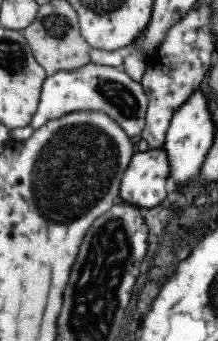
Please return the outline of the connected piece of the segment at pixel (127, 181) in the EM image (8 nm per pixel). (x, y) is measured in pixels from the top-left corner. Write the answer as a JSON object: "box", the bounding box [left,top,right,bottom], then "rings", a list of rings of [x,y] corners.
{"box":[116,148,169,210],"rings":[[[163,148],[150,149],[145,152],[134,152],[127,167],[124,169],[119,184],[118,198],[116,200],[136,205],[143,210],[160,204],[166,196],[166,179],[169,177],[169,165],[166,162],[166,154]]]}

